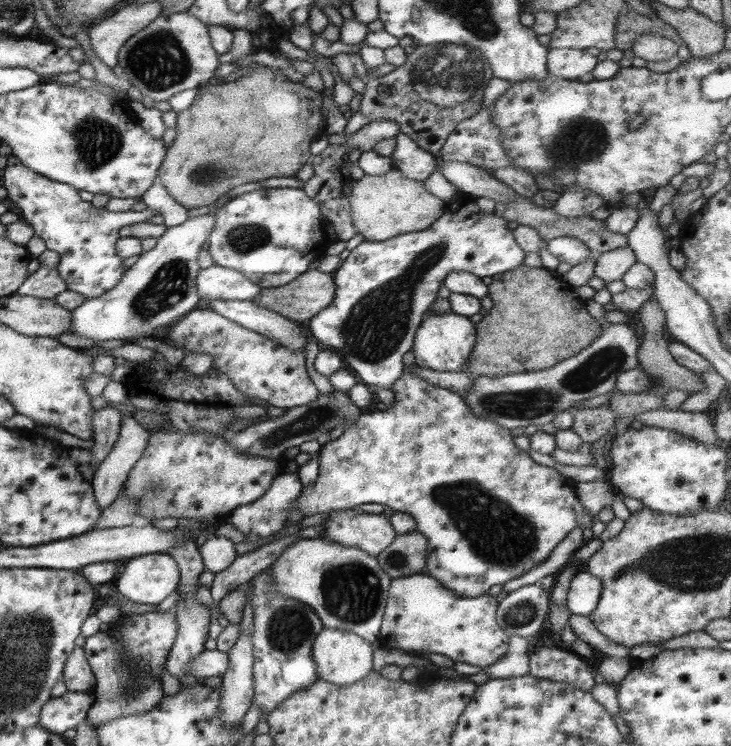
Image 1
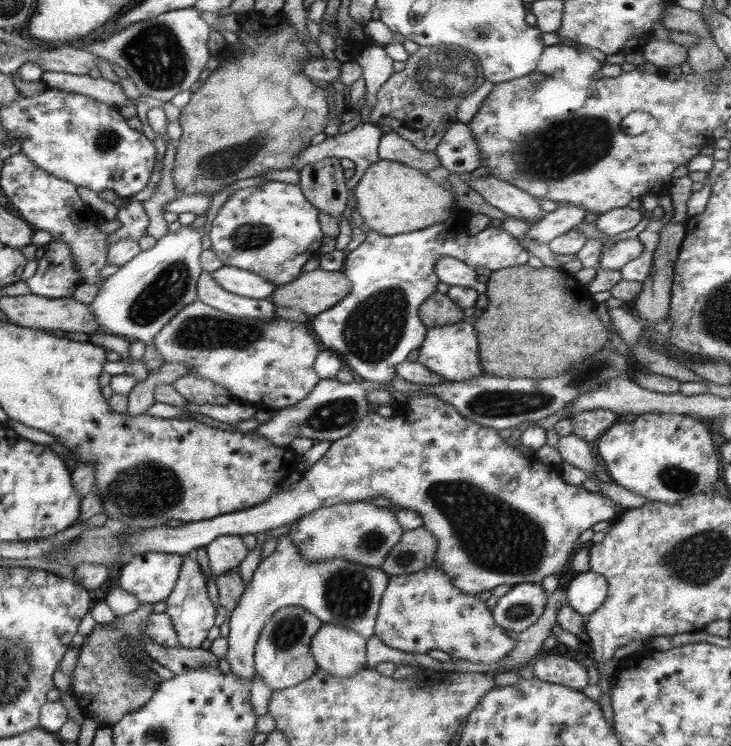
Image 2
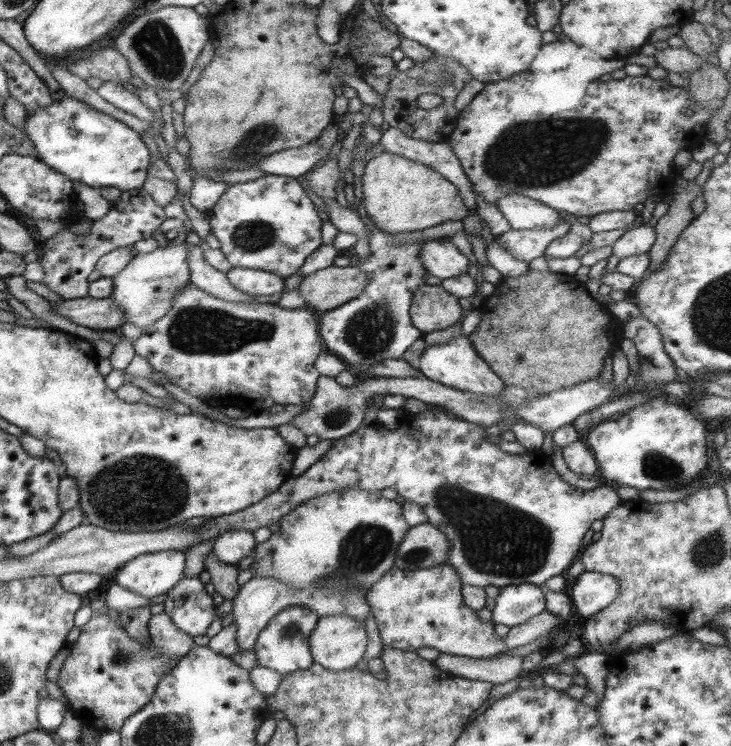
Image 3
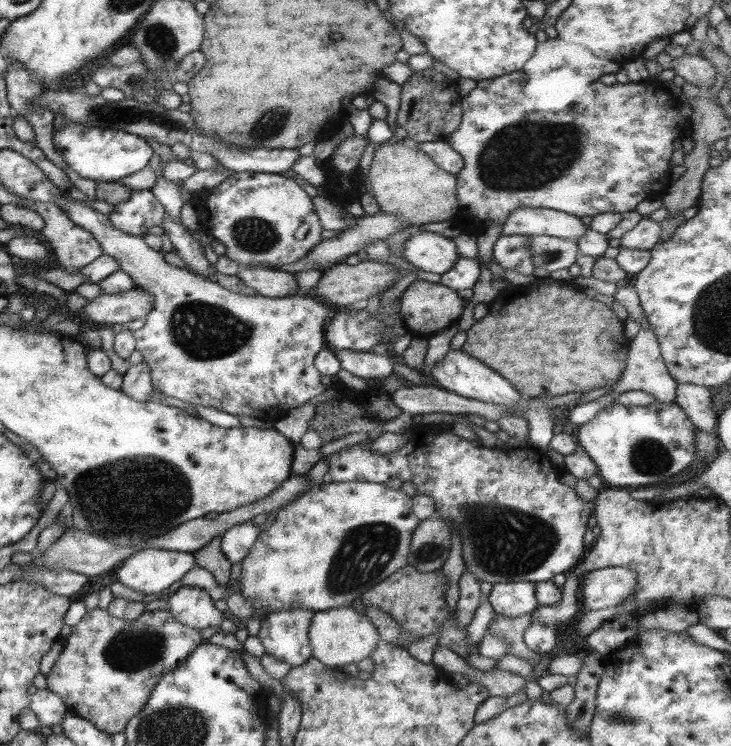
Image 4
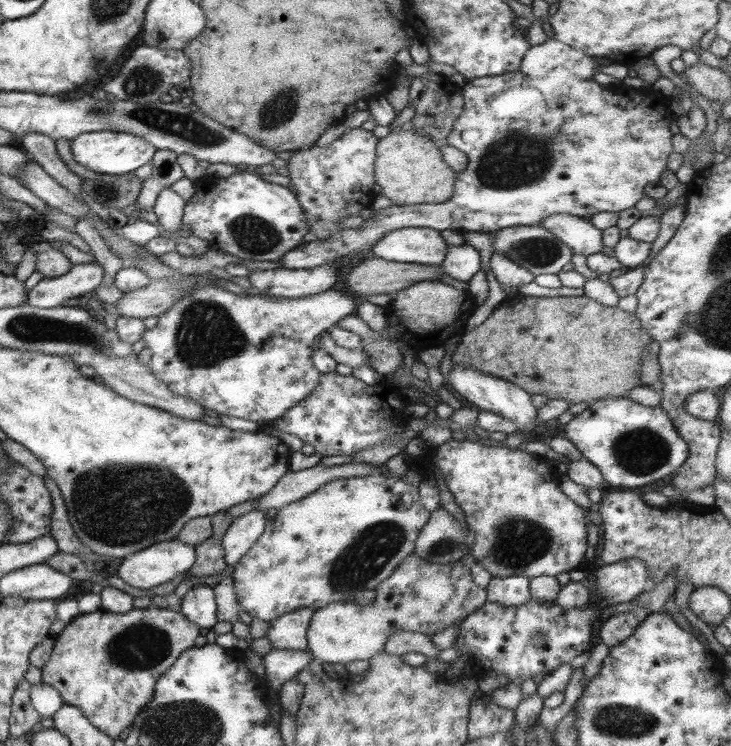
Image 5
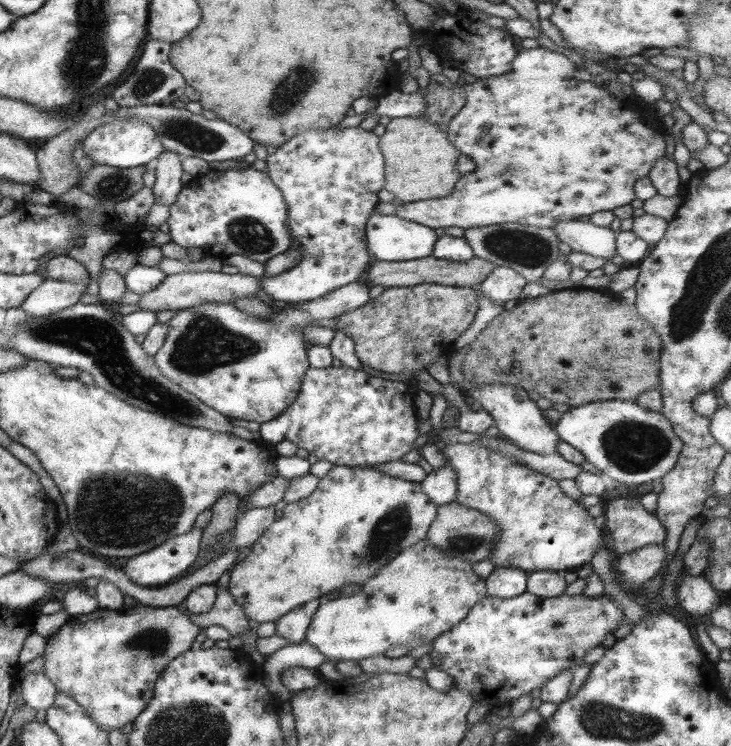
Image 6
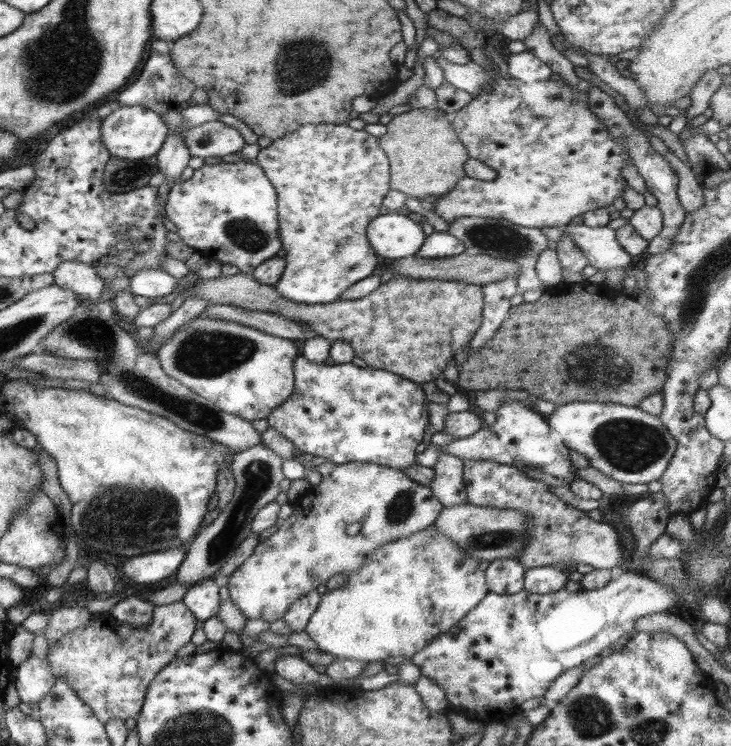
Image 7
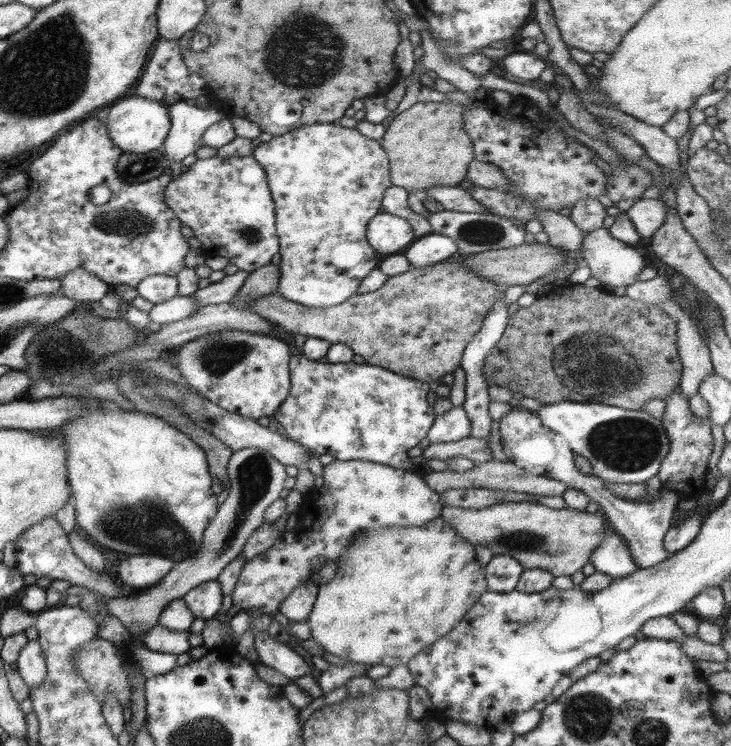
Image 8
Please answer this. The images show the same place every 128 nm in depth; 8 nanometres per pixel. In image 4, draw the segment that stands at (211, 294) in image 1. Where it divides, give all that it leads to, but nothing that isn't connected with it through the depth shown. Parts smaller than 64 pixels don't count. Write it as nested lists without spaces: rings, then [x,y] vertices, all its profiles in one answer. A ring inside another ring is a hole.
[[[241,267],[235,276],[253,288],[255,294],[267,298],[290,297],[298,290],[295,277],[279,270]]]

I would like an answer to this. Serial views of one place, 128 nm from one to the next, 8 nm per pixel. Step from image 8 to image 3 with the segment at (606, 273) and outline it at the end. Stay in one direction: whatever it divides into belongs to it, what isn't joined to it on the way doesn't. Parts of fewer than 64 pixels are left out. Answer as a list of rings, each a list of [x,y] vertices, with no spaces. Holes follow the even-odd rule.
[[[517,194],[503,195],[495,201],[495,206],[513,230],[551,228],[562,222],[557,211]]]

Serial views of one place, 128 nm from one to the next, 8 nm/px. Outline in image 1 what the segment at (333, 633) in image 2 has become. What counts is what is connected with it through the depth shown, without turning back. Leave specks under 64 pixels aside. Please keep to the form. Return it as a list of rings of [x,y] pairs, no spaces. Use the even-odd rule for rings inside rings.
[[[324,627],[315,636],[311,648],[312,662],[315,662],[317,669],[315,672],[316,677],[325,680],[325,682],[337,684],[337,686],[351,686],[357,680],[361,680],[365,674],[369,674],[373,664],[372,655],[371,644],[359,636]]]

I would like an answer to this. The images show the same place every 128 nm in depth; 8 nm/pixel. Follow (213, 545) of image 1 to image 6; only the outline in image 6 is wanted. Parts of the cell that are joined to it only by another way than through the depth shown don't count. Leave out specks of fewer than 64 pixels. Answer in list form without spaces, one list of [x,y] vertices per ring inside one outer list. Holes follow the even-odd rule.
[[[251,507],[247,509],[241,518],[236,519],[234,536],[229,549],[238,551],[255,542],[264,530],[275,520],[273,507]]]

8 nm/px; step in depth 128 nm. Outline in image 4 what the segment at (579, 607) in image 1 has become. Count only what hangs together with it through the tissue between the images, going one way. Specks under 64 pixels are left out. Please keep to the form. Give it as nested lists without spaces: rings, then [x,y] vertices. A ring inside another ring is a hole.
[[[605,567],[589,571],[579,591],[581,611],[617,607],[632,594],[636,572],[625,567]]]

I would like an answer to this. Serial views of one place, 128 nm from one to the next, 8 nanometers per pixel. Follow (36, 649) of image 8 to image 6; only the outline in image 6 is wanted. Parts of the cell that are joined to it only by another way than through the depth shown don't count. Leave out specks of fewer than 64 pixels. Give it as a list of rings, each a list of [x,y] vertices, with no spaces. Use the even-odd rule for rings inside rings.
[[[27,674],[25,678],[19,681],[20,697],[25,705],[33,710],[45,710],[52,702],[55,696],[56,687],[43,676],[39,674]]]

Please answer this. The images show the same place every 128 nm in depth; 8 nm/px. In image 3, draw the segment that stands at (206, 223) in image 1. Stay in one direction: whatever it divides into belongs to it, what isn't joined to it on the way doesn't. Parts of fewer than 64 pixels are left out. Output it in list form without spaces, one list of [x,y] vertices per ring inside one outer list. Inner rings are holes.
[[[168,241],[163,248],[138,253],[112,277],[113,292],[108,297],[124,312],[124,323],[134,324],[142,330],[167,312],[176,290],[189,283],[186,246],[185,241],[177,245]]]

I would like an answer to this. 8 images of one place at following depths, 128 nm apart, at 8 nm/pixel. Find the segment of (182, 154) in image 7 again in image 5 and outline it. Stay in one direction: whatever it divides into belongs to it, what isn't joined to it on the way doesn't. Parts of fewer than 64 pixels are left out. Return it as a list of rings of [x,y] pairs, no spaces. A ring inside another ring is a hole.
[[[165,186],[159,194],[152,207],[160,230],[165,229],[168,233],[174,234],[180,229],[180,218],[185,206],[183,200],[171,190],[170,186]]]

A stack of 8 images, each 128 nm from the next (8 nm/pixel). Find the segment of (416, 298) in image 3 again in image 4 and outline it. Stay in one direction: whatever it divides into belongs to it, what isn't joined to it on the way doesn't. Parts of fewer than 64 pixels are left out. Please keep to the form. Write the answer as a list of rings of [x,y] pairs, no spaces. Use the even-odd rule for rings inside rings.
[[[415,279],[404,290],[399,298],[398,311],[406,332],[413,338],[429,339],[438,330],[449,328],[460,319],[465,306],[465,300],[457,297],[456,291],[439,283]]]

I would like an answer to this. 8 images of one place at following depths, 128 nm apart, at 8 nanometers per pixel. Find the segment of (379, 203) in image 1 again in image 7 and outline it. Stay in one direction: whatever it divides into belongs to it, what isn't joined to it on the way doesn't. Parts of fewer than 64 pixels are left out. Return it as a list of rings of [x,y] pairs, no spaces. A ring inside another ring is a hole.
[[[416,108],[409,110],[394,111],[394,116],[386,125],[387,132],[377,138],[379,148],[388,160],[388,170],[390,176],[389,189],[407,198],[423,199],[428,196],[439,196],[449,193],[456,182],[464,177],[463,163],[467,161],[467,150],[459,142],[457,134],[453,132],[449,120],[451,115],[437,108]]]

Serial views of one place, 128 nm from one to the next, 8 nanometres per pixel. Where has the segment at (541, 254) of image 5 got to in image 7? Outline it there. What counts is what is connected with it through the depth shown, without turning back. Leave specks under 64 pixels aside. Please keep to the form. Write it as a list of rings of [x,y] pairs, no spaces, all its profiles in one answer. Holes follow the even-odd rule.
[[[461,217],[446,221],[446,231],[462,242],[465,254],[483,254],[499,260],[509,260],[519,266],[519,275],[516,278],[516,293],[522,295],[527,290],[547,287],[539,277],[534,275],[535,264],[539,253],[547,248],[547,239],[540,229],[520,227],[512,222],[500,218]]]

